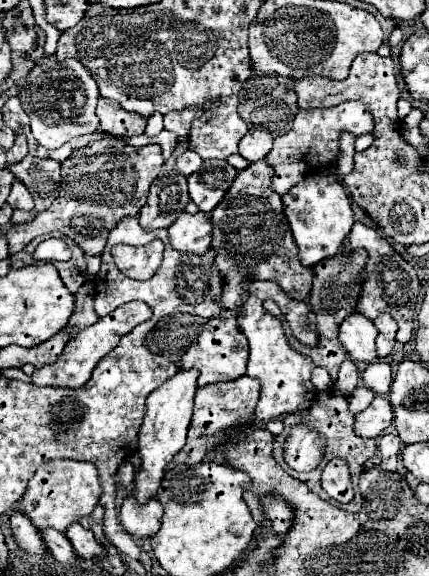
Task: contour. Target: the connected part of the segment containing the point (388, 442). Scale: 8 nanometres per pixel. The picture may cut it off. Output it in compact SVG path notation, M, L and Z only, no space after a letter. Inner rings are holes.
M384 433L380 439L378 439L378 451L382 453L382 457L390 457L390 455L398 455L400 451L400 439L398 435L394 433Z

